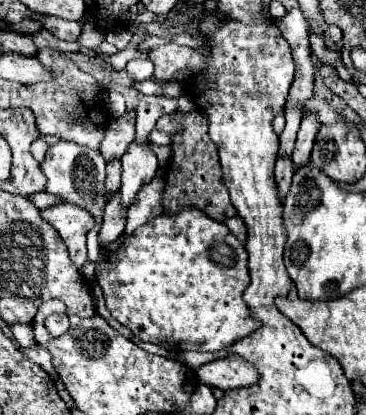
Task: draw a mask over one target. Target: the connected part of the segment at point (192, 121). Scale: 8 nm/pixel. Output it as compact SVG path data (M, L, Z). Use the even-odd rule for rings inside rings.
M194 109L190 113L172 113L158 119L156 129L170 135L172 143L172 155L184 155L176 157L170 163L168 179L166 179L166 191L162 197L162 205L166 213L178 213L182 209L200 209L206 215L210 215L214 221L226 221L236 215L236 209L230 201L228 189L222 181L222 169L218 161L218 149L208 137L208 119L202 109Z

